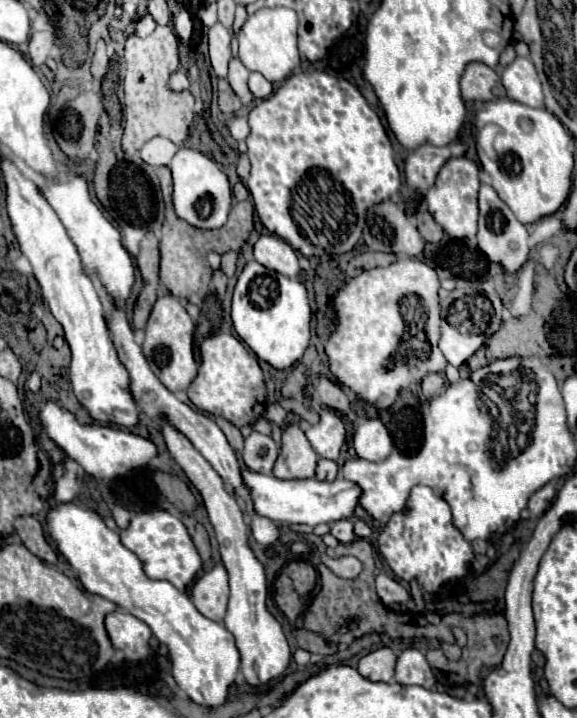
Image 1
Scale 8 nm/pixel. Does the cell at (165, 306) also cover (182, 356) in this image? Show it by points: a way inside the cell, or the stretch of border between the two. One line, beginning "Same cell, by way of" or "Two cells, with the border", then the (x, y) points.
Same cell, by way of (172, 325)

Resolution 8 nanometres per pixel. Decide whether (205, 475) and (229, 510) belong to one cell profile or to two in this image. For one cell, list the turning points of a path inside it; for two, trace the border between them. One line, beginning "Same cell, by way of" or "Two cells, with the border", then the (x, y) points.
Same cell, by way of (219, 491)

